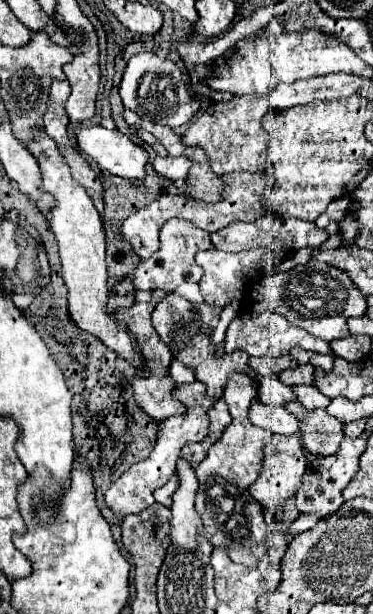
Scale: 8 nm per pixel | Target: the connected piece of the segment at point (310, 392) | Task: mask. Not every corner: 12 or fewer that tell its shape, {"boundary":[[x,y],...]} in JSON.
{"boundary":[[315,385],[291,387],[305,409],[325,409],[327,399]]}

